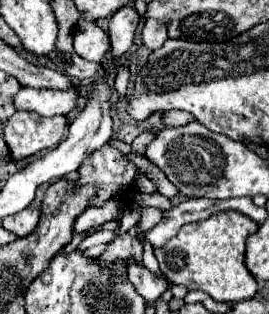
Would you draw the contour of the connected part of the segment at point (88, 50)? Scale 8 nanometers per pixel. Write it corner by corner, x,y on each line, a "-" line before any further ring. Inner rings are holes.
80,18
74,28
74,50
84,60
102,62
104,54
110,50
110,36
96,22

